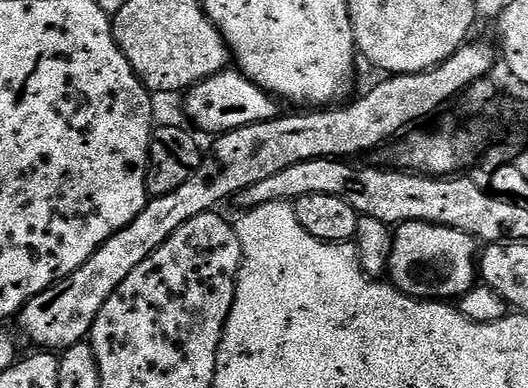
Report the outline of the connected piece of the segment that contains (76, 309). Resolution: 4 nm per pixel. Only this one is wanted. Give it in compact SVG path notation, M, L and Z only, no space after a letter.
M469 40L454 52L454 56L433 70L381 77L377 86L370 87L361 98L353 97L347 104L316 108L311 112L292 112L296 114L288 114L285 118L277 116L268 122L250 124L219 135L213 141L216 143L212 151L203 155L200 167L190 180L186 180L186 184L182 184L182 188L178 188L178 192L149 200L140 215L126 224L126 228L110 236L110 240L97 248L82 268L51 286L46 293L31 298L18 315L21 332L36 345L33 347L48 352L63 352L85 341L91 335L98 312L102 312L102 304L110 300L122 280L126 280L126 276L130 276L146 256L162 248L162 244L166 244L166 240L170 240L186 220L215 211L219 202L235 199L246 188L262 180L270 180L270 176L278 176L278 172L293 164L302 164L302 160L348 160L353 157L351 154L364 154L367 150L376 150L380 145L383 147L391 143L409 128L423 123L420 122L423 118L430 117L450 98L459 94L461 97L475 82L485 81L496 58L498 62L495 45Z

